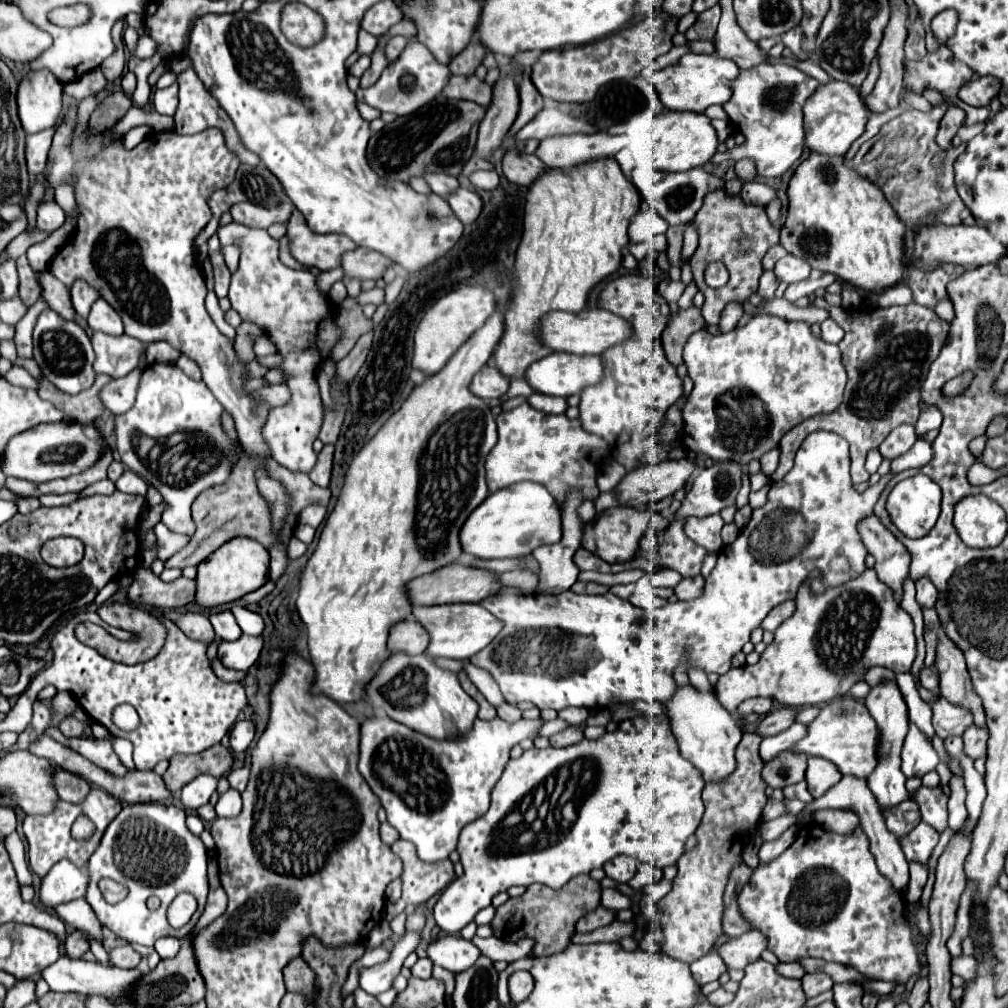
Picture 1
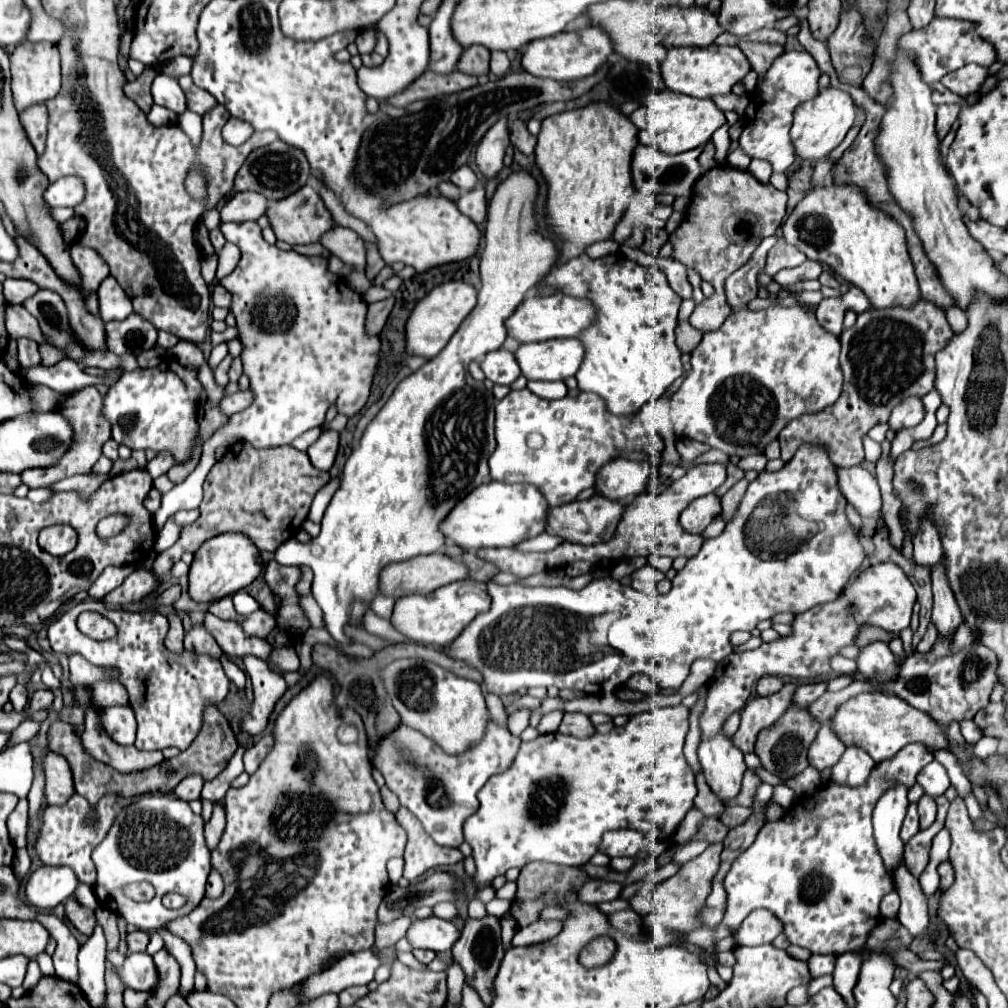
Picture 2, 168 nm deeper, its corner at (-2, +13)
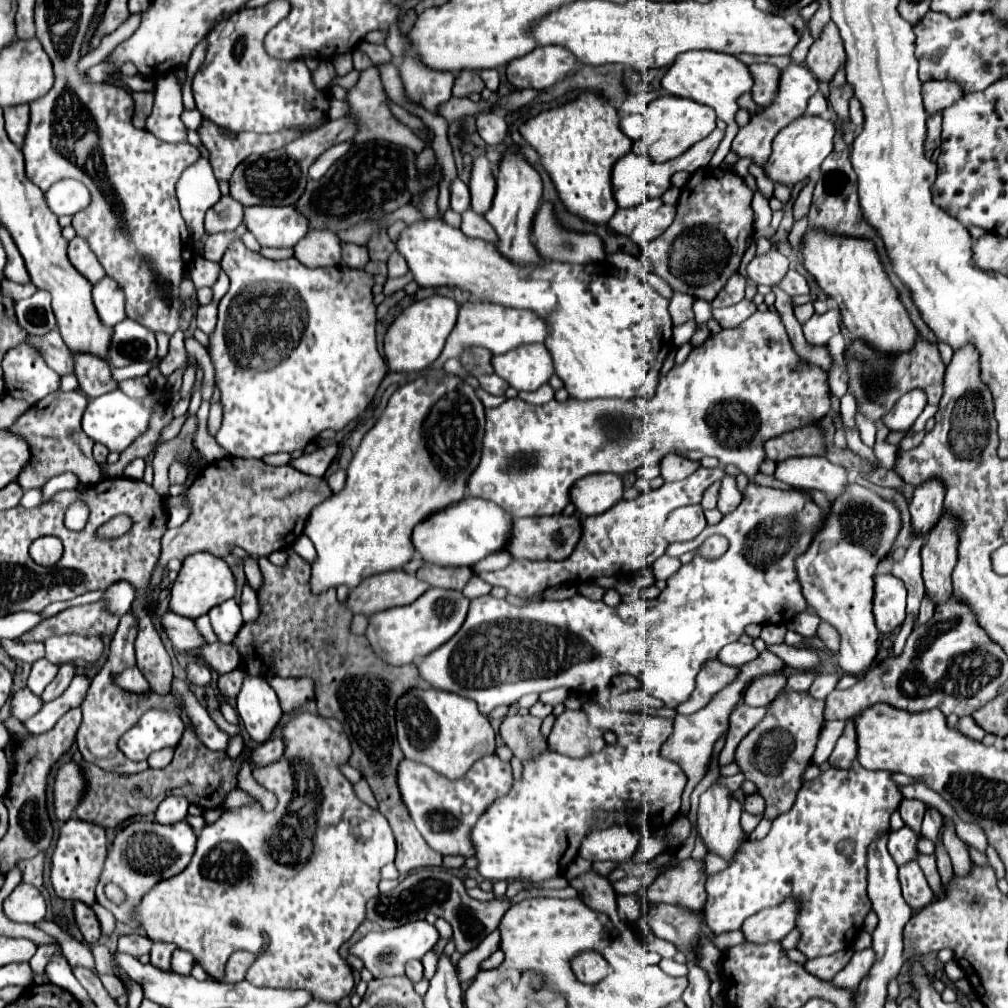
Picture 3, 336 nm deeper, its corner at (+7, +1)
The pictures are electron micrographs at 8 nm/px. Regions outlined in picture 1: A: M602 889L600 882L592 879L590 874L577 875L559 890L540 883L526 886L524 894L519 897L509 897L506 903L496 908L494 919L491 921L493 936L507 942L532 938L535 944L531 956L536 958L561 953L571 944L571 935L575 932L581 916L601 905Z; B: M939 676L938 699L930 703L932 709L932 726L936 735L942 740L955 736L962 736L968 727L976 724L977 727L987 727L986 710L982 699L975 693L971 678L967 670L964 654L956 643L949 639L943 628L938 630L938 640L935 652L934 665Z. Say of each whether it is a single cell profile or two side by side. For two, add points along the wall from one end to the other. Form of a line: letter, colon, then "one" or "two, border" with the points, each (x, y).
A: one
B: two, border (939, 695), (943, 695), (952, 702), (966, 707), (972, 713), (974, 723)

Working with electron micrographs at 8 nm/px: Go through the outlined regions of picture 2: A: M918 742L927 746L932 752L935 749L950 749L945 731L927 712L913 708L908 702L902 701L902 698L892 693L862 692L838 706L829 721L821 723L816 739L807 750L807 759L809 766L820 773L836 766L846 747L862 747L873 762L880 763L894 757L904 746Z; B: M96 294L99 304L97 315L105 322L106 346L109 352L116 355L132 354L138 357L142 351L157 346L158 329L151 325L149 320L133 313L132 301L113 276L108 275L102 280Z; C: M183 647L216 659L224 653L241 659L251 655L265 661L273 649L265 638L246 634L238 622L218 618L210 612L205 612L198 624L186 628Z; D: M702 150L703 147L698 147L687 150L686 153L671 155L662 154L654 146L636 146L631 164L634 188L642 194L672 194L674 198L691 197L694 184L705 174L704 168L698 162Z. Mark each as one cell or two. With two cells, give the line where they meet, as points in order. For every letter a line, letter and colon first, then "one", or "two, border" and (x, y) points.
A: two, border (830, 720), (833, 733), (845, 747)
B: two, border (132, 313), (129, 313), (123, 319), (105, 322)
C: two, border (201, 618), (205, 628), (217, 642), (222, 653)
D: one

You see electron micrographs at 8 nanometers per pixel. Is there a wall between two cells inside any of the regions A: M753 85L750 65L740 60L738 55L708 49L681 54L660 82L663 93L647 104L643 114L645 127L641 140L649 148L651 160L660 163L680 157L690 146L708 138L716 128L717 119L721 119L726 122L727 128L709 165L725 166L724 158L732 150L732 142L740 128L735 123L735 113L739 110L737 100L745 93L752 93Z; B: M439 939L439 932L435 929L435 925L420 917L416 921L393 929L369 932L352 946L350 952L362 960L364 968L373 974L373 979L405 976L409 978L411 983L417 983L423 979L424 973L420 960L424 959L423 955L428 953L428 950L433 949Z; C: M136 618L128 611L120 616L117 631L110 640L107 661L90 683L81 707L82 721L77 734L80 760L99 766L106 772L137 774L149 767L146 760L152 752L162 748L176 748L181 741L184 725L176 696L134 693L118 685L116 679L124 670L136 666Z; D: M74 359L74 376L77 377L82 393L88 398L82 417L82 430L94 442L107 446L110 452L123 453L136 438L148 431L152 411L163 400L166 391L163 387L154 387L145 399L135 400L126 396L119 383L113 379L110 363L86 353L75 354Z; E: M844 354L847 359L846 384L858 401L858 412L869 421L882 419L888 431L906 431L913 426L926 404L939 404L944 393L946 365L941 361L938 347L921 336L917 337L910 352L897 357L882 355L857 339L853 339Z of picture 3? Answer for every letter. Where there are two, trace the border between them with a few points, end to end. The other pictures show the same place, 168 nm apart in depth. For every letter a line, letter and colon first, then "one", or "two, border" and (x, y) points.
A: two, border (663, 93), (668, 92), (680, 95), (710, 105), (718, 118)
B: two, border (420, 959), (410, 960), (404, 966), (404, 975)
C: two, border (179, 715), (163, 707), (146, 710), (117, 740), (120, 751), (127, 757), (145, 761)
D: two, border (119, 389), (109, 390), (88, 399)
E: two, border (928, 402), (922, 389), (910, 389), (882, 418)

